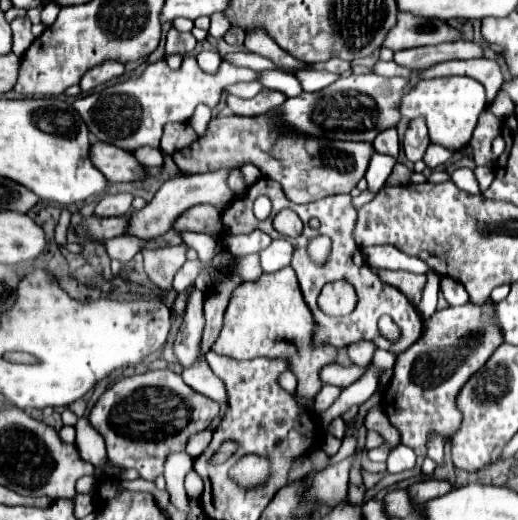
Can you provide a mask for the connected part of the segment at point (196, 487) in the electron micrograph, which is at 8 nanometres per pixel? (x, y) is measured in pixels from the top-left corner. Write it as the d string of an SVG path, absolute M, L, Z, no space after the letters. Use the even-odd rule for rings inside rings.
M189 472L185 478L185 490L189 496L201 496L203 492L203 480L197 472Z

